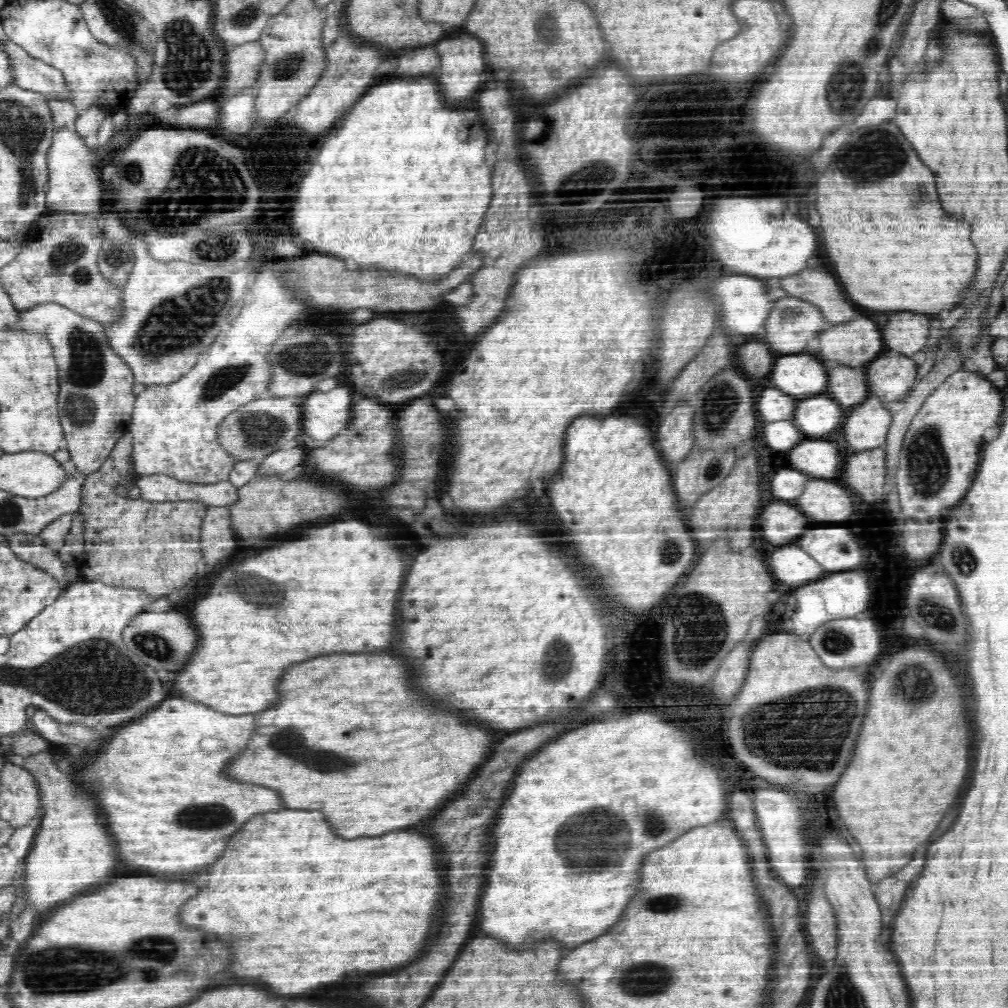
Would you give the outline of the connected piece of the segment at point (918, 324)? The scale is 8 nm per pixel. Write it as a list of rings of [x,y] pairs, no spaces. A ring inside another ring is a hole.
[[[896,312],[884,326],[884,342],[900,354],[916,354],[926,344],[928,318],[924,314]]]

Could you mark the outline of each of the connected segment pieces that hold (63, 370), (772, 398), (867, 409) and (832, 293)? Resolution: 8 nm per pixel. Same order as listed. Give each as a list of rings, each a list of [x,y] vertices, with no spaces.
[[[48,303],[20,312],[19,325],[16,330],[32,335],[44,335],[53,347],[53,358],[57,364],[57,381],[59,384],[58,411],[67,449],[77,470],[77,476],[83,478],[96,472],[112,452],[116,441],[129,431],[129,424],[135,410],[134,374],[131,366],[120,358],[112,349],[105,327],[100,322],[84,318],[64,306]]]
[[[772,386],[760,394],[760,398],[756,400],[755,410],[760,412],[765,422],[778,422],[794,418],[796,406],[798,406],[798,400],[795,396],[788,395]]]
[[[870,392],[864,402],[854,405],[846,411],[843,424],[841,428],[838,428],[838,430],[844,430],[844,436],[846,436],[846,442],[848,442],[848,444],[844,444],[844,448],[852,448],[854,452],[857,452],[883,447],[893,415],[890,410],[884,408],[882,403],[879,396]]]
[[[809,268],[792,277],[780,278],[780,287],[788,292],[788,297],[822,306],[820,310],[828,314],[828,322],[842,324],[862,316],[852,304],[848,304],[838,280],[828,272]]]

